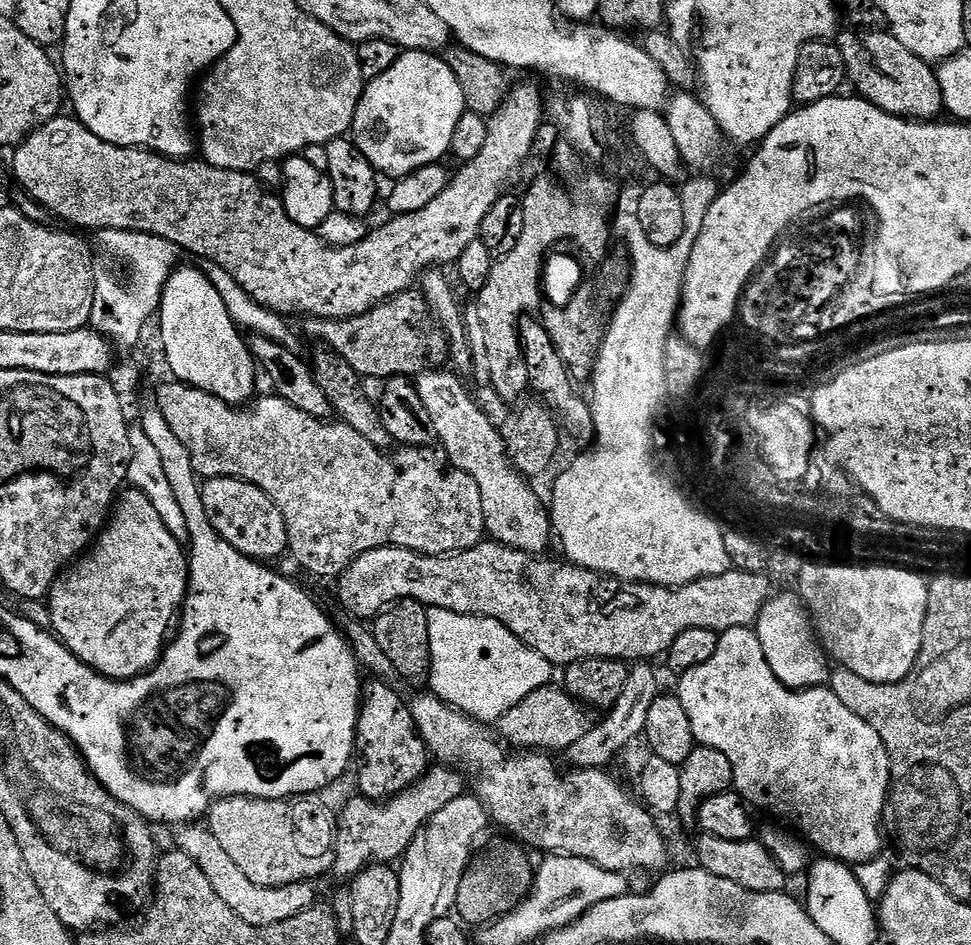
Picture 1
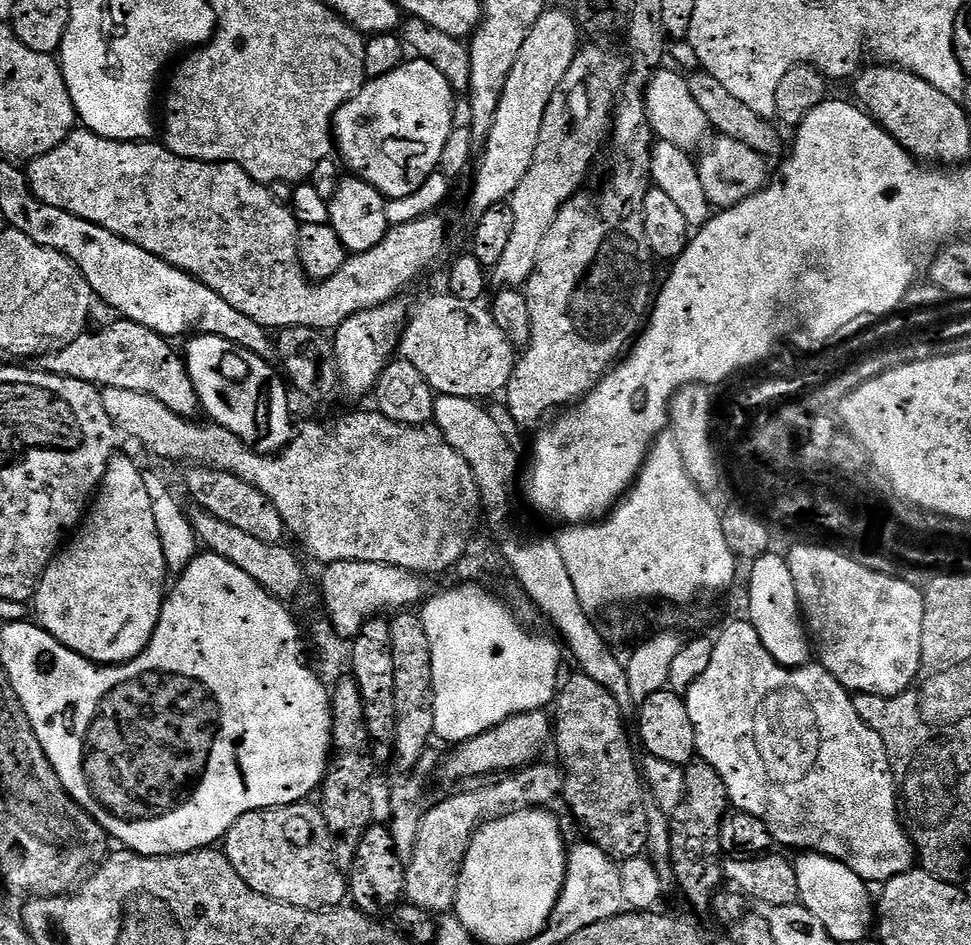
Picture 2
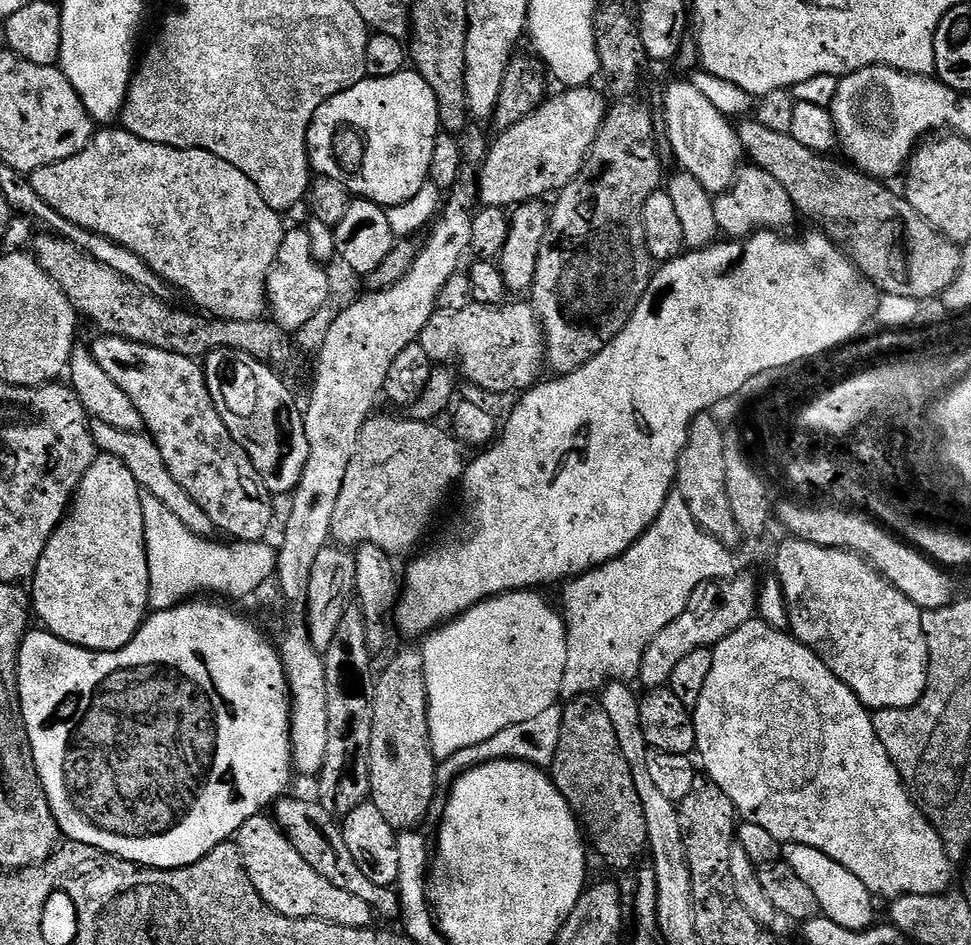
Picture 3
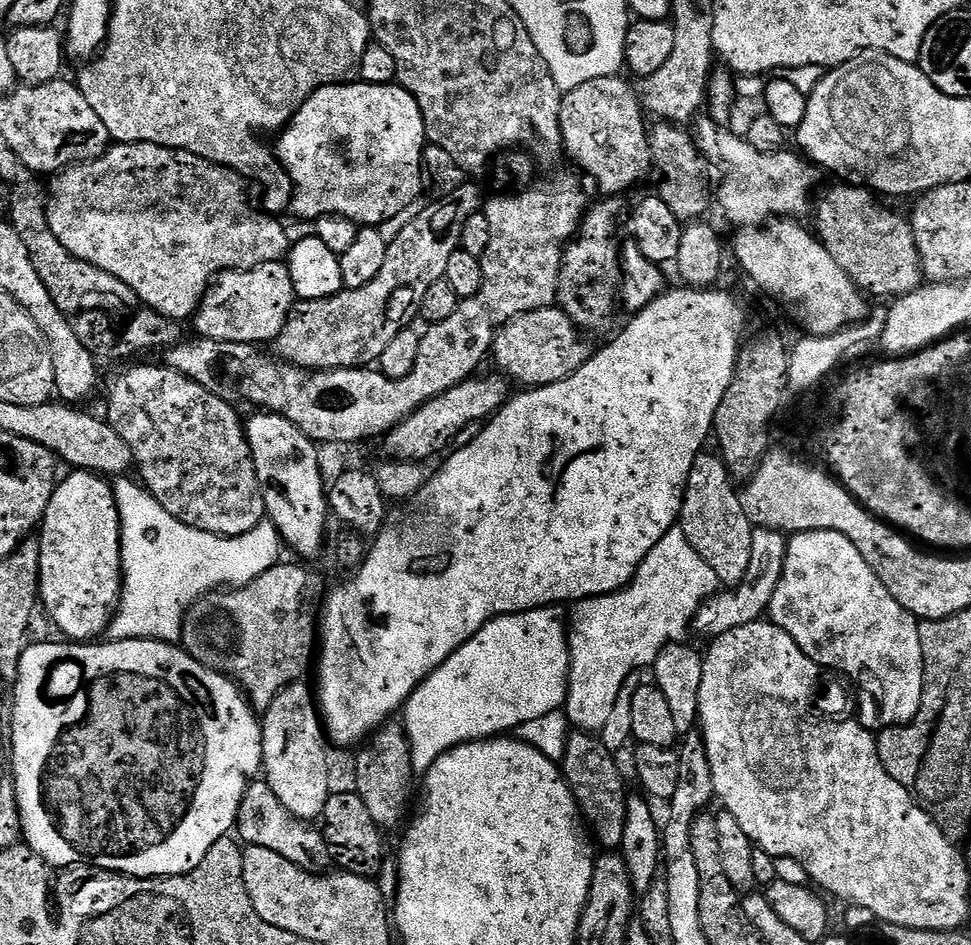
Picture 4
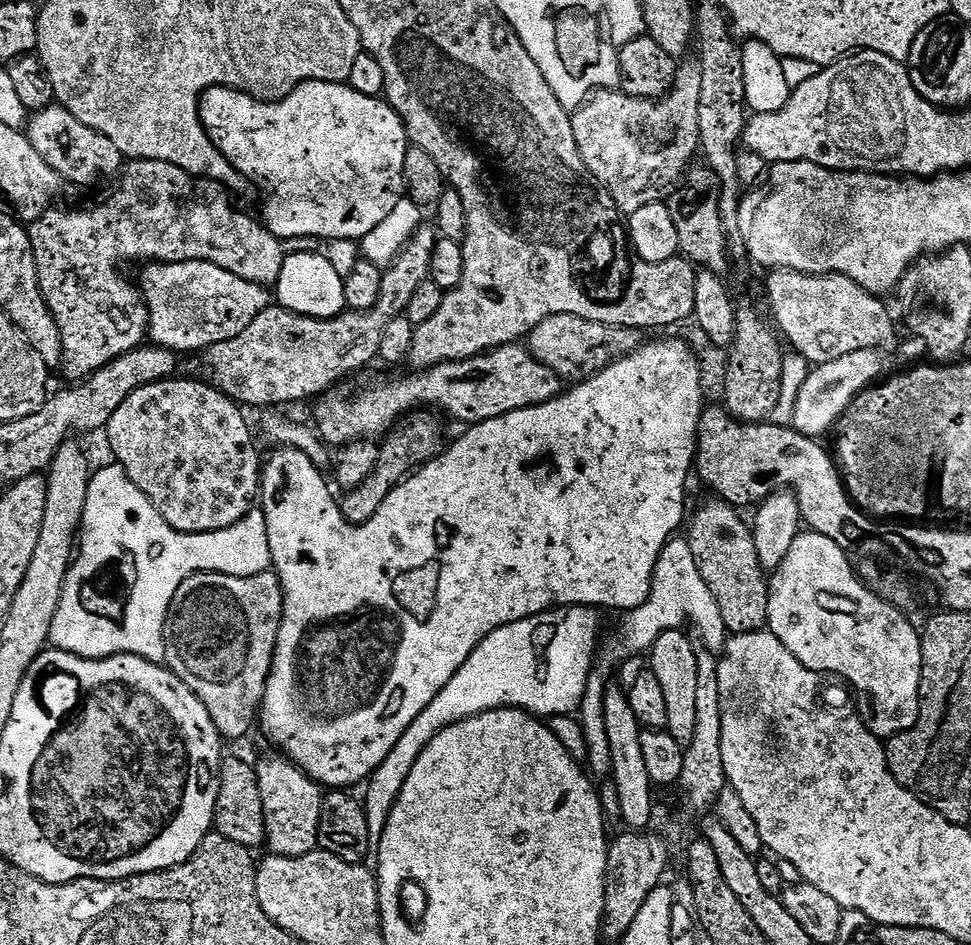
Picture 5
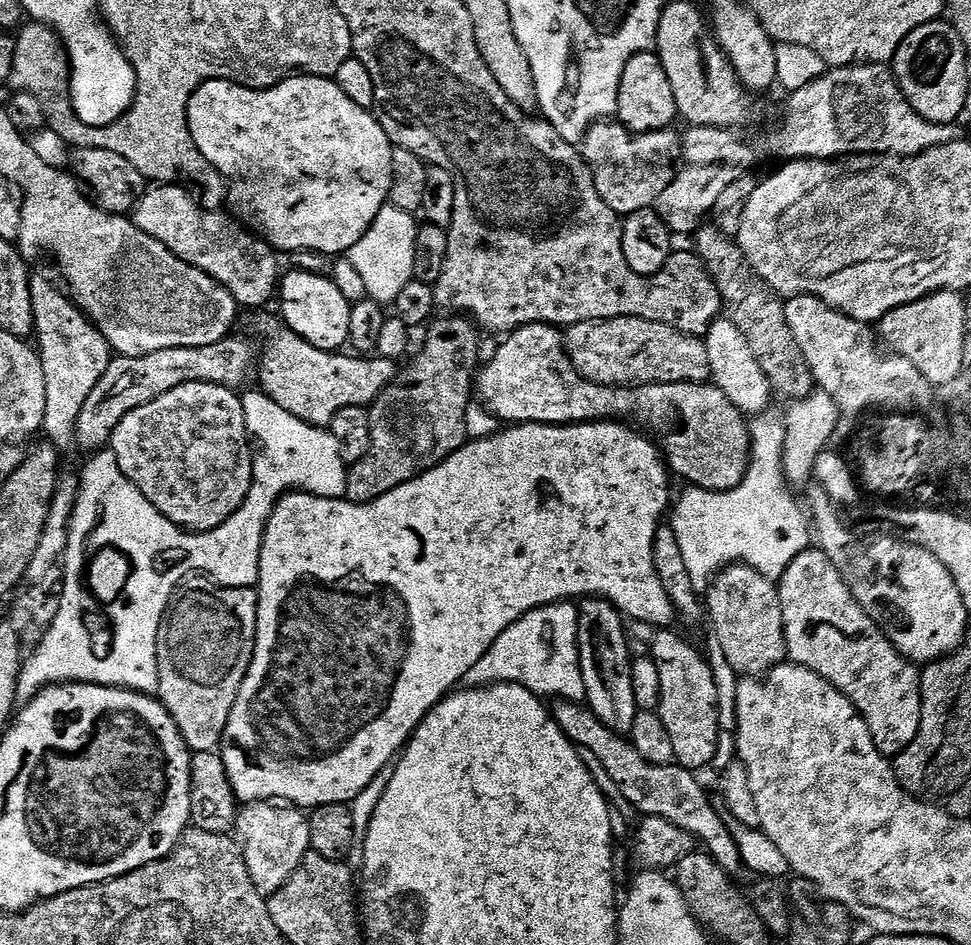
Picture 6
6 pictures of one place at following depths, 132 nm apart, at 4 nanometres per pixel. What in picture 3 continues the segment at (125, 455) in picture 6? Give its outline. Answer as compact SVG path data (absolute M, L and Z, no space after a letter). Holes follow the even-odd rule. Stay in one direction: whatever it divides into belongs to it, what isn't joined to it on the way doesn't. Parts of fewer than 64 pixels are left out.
M101 335L100 340L91 341L92 356L98 362L98 366L102 366L102 370L106 370L106 374L110 374L110 378L114 378L121 390L130 398L130 402L134 402L134 406L140 415L141 425L146 429L147 435L151 437L153 443L158 448L158 454L162 454L162 462L166 464L166 470L170 472L174 482L178 482L178 486L182 486L182 490L186 490L186 494L194 500L200 509L206 514L206 518L210 518L210 522L214 522L217 533L223 534L225 537L231 538L236 542L260 542L265 539L264 536L268 532L268 527L272 524L272 500L268 487L262 482L262 478L258 474L258 470L254 470L254 462L250 462L250 458L246 454L246 450L242 450L242 446L238 446L238 442L234 442L234 438L230 434L230 430L226 430L226 422L222 422L222 418L218 414L218 410L214 406L214 402L210 398L210 390L206 386L206 378L204 377L203 367L197 361L186 358L182 354L170 354L166 350L158 350L149 344L139 344L133 340L127 340L121 336L105 336Z

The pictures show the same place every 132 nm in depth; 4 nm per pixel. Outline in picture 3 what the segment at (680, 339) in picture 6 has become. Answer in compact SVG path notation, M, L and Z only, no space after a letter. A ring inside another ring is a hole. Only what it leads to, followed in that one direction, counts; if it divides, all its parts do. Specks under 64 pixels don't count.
M528 302L503 306L473 303L457 312L438 310L426 322L419 343L431 361L455 365L458 372L460 367L459 375L484 392L523 393L541 379L540 371L546 368L544 330Z

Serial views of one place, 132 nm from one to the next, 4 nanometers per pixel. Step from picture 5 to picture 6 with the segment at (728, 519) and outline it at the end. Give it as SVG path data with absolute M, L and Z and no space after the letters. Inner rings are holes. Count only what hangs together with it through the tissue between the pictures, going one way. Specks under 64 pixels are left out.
M729 564L706 589L706 612L712 615L716 644L724 660L744 678L760 678L785 663L788 655L777 585L748 564Z

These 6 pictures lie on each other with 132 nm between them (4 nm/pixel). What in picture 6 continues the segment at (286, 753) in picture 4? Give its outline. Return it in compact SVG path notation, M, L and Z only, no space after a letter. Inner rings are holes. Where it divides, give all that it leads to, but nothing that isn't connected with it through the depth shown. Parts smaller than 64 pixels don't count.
M257 802L254 804L244 804L238 812L238 832L244 835L242 839L242 851L244 861L250 870L250 878L254 886L266 898L274 895L298 870L302 858L308 855L312 847L310 838L310 826L308 825L309 817L301 809L295 806L285 806L280 802Z

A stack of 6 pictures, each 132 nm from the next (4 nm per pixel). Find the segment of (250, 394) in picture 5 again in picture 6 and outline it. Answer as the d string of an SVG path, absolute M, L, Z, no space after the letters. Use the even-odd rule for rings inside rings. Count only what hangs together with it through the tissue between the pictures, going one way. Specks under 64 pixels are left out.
M229 338L222 342L214 342L214 346L194 346L193 348L171 348L170 350L154 350L154 354L146 354L138 358L116 356L106 366L106 374L98 378L98 386L90 390L90 398L86 398L86 406L82 406L82 414L78 414L76 423L76 443L82 449L100 450L111 441L112 432L138 406L146 406L146 402L154 402L162 394L170 394L174 386L182 386L186 382L206 382L217 384L223 388L241 390L258 376L258 356L252 353L252 344L248 340Z

